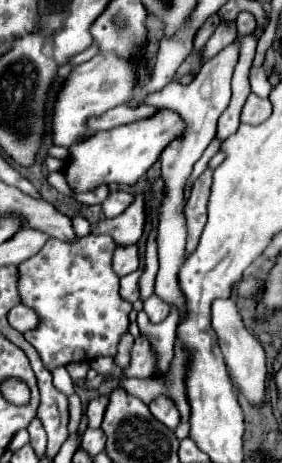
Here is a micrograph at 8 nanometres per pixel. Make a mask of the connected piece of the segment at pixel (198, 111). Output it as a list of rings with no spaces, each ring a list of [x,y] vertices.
[[[233,42],[231,46],[227,46],[225,50],[221,50],[213,60],[205,62],[203,68],[199,70],[197,78],[183,86],[179,82],[171,82],[167,84],[163,90],[149,94],[145,98],[147,105],[152,105],[159,109],[171,108],[175,112],[181,114],[183,122],[187,124],[187,130],[183,134],[183,138],[171,142],[163,154],[161,154],[161,180],[163,180],[163,200],[159,202],[159,214],[157,214],[157,254],[159,254],[159,272],[155,276],[155,294],[159,298],[163,298],[167,304],[175,306],[179,310],[179,324],[181,320],[187,316],[187,306],[185,306],[185,296],[179,288],[179,280],[177,280],[177,272],[181,268],[181,264],[187,258],[185,252],[185,240],[187,240],[187,222],[185,222],[185,212],[183,212],[183,204],[185,204],[185,184],[187,178],[191,176],[193,164],[201,158],[203,150],[209,146],[209,142],[215,138],[217,134],[217,120],[219,116],[225,112],[225,108],[229,106],[231,100],[231,76],[233,76],[233,68],[237,64],[239,58],[239,46],[237,42]]]

